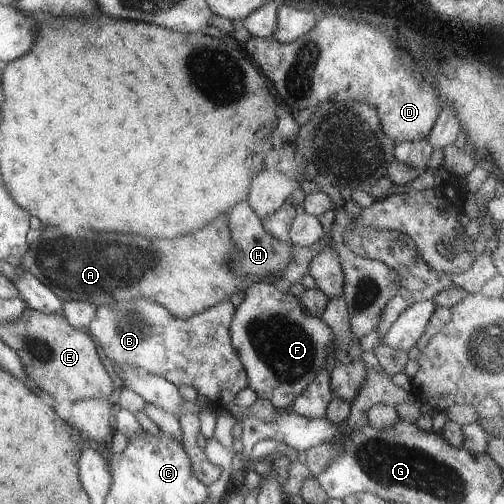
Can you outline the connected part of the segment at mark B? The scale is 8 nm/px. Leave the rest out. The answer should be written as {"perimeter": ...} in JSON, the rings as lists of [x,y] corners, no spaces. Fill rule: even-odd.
{"perimeter":[[[135,300],[133,302],[119,302],[119,304],[109,304],[109,306],[99,305],[96,307],[94,319],[89,322],[86,330],[93,336],[93,340],[99,344],[104,356],[107,356],[111,364],[115,366],[119,363],[127,363],[134,367],[145,369],[151,374],[160,376],[171,382],[176,387],[191,386],[196,394],[201,394],[207,398],[209,405],[219,409],[233,409],[235,395],[247,387],[247,377],[240,363],[238,354],[234,346],[231,346],[227,326],[234,313],[233,304],[219,302],[203,312],[198,312],[195,316],[179,318],[171,316],[161,306],[149,304],[145,300]]]}

